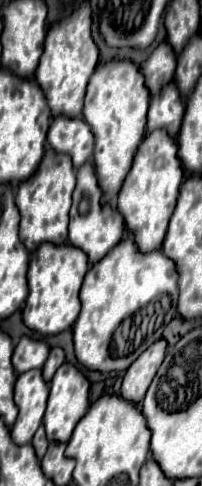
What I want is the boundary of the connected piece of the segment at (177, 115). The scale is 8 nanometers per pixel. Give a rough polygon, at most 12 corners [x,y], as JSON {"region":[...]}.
{"region":[[173,82],[151,96],[147,132],[177,136],[185,104]]}

